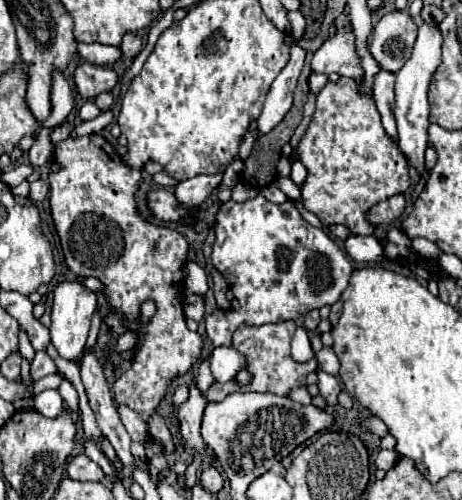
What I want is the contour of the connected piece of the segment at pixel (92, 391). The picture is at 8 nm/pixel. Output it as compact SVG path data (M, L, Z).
M95 349L85 351L79 369L81 369L81 381L85 385L89 405L95 413L99 429L103 431L103 435L109 439L109 443L117 451L121 463L125 467L133 467L135 459L131 457L131 451L129 451L131 439L129 439L129 433L125 431L125 427L117 415L117 407L113 403L109 385L107 385L105 375L103 375L103 365L99 363Z

